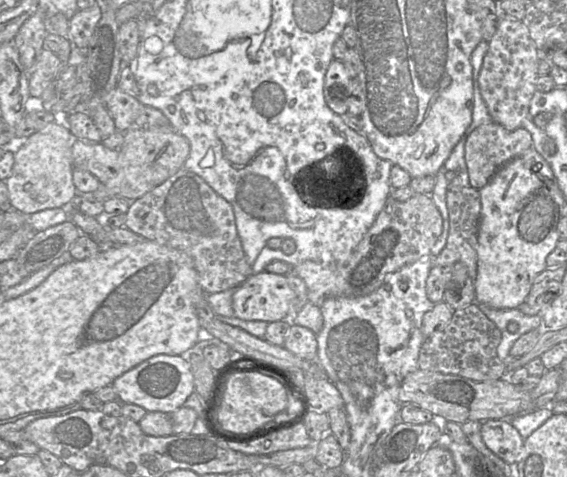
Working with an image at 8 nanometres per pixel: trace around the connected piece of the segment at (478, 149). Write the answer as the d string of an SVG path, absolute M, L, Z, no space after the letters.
M494 121L477 127L468 136L465 143L465 162L470 186L480 190L504 164L532 146L531 134L523 127L510 131Z

